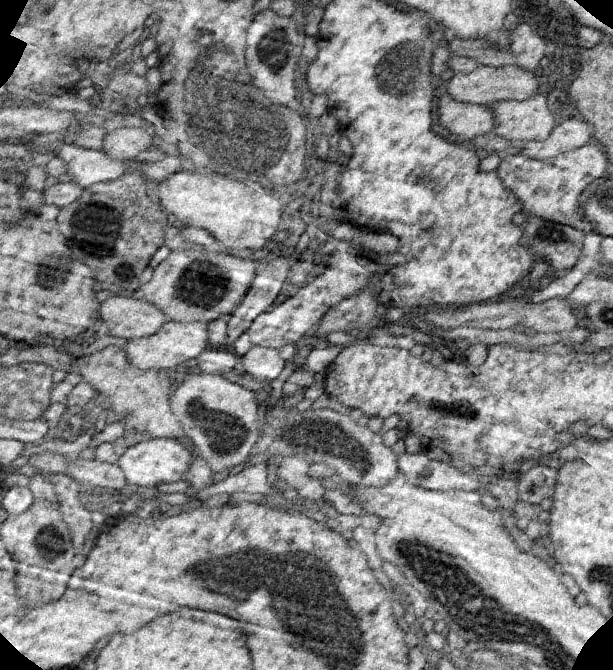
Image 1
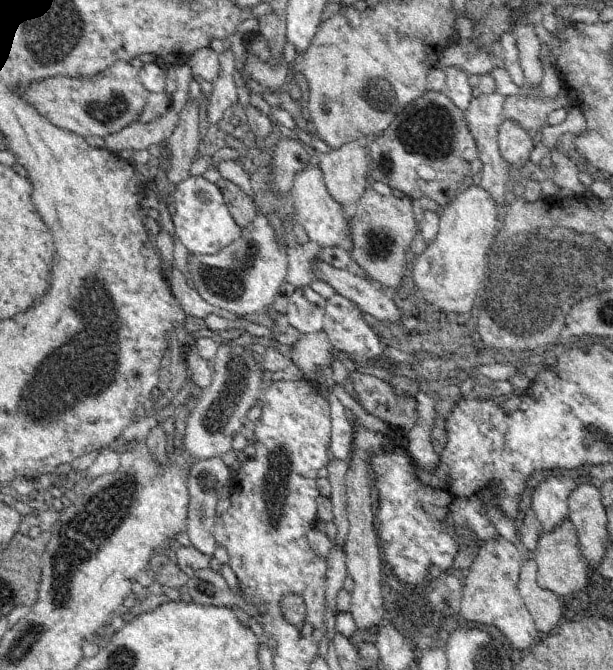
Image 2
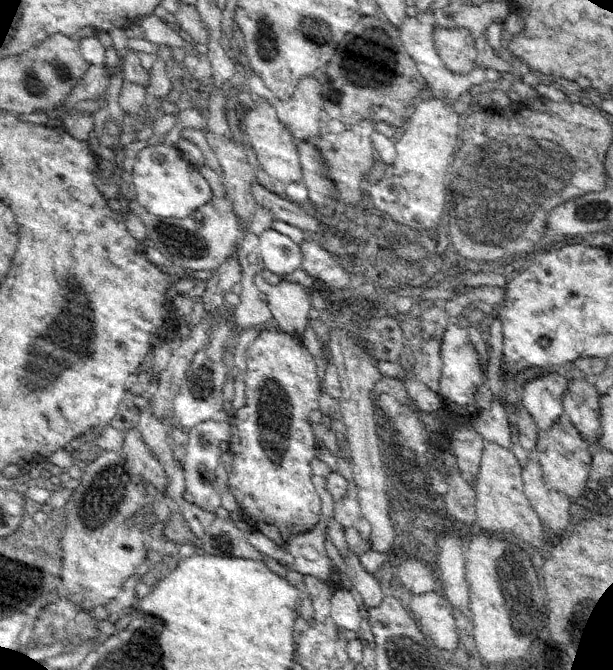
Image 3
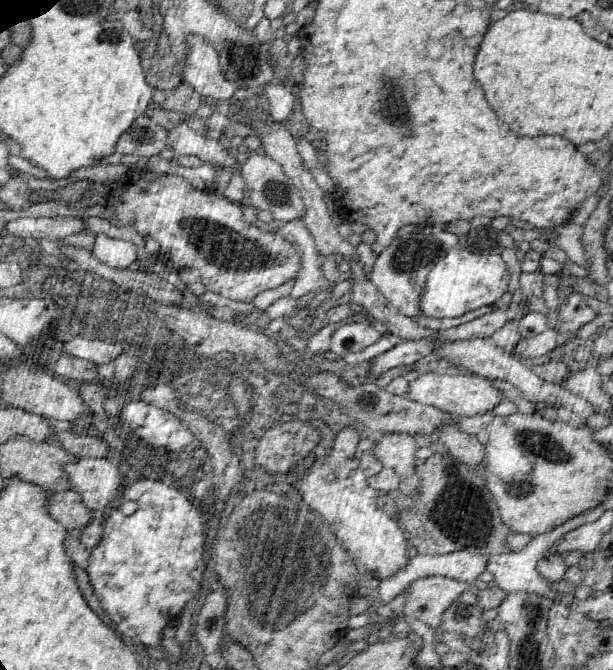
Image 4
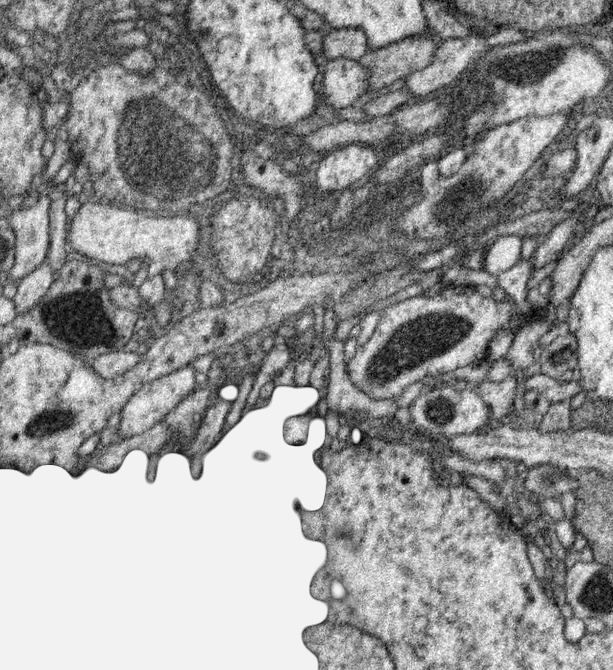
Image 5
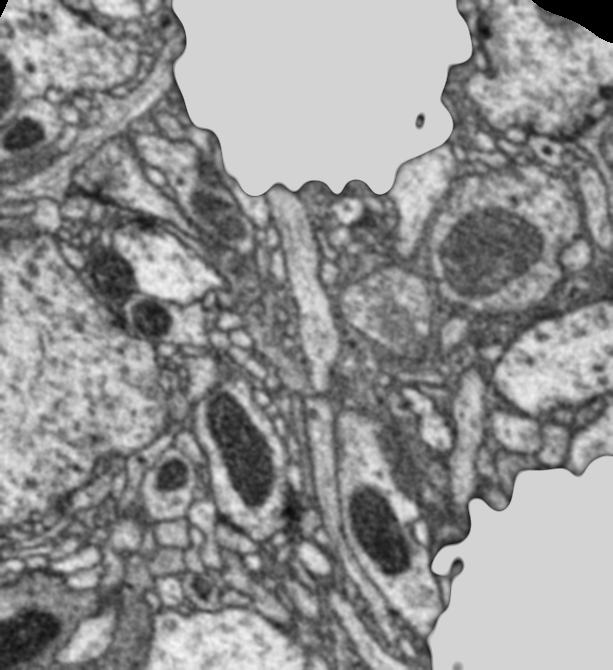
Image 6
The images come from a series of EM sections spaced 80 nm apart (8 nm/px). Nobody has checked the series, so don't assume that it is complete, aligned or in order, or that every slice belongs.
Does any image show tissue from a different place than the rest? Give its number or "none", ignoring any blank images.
none

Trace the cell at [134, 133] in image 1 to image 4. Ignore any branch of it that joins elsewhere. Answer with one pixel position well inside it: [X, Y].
[426, 598]

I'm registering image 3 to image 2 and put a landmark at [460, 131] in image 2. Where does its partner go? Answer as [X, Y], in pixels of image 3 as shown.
[401, 52]

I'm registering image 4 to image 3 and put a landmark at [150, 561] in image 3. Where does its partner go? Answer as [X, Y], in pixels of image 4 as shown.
[167, 59]

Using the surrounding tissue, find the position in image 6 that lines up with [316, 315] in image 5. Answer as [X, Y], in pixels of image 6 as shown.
[293, 363]

